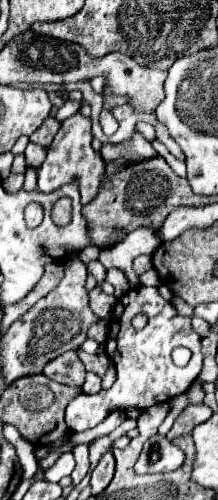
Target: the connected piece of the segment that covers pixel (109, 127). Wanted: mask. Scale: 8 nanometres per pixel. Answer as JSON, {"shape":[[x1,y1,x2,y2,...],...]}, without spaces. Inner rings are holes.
{"shape":[[110,111,100,113,100,125,102,125,102,131,106,135,112,135,116,131,116,127,118,127,118,123,116,123,116,119,114,119,114,115]]}

